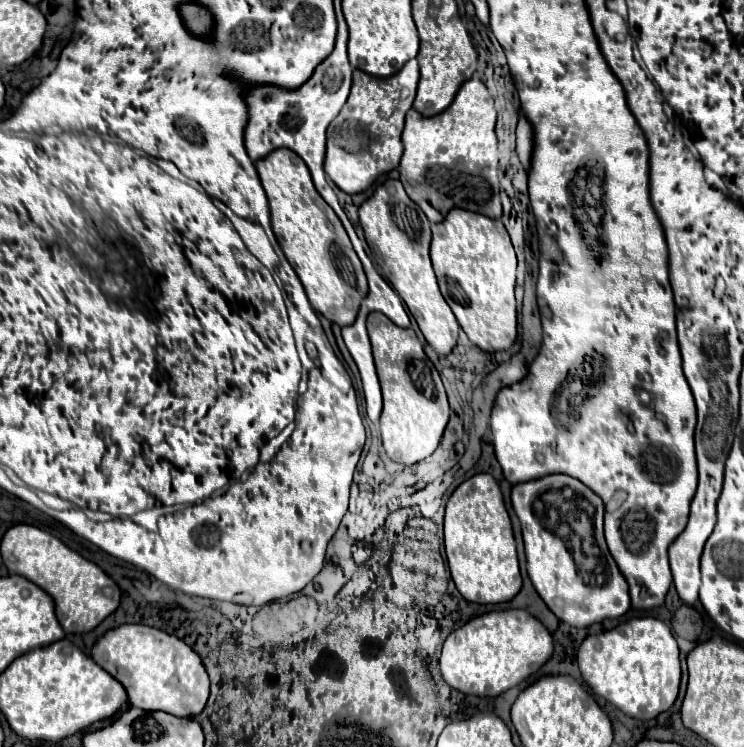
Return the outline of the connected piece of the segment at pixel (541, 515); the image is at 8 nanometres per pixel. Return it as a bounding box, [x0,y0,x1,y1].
[510,475,630,627]

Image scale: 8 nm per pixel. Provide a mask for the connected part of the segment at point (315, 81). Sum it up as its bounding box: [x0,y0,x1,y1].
[244,31,410,327]

